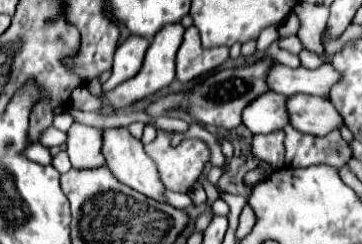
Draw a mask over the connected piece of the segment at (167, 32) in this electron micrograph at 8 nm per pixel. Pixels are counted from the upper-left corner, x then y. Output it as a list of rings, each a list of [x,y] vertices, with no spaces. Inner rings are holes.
[[[176,22],[176,26],[164,26],[164,30],[160,30],[160,34],[156,34],[156,38],[152,40],[150,48],[146,50],[144,56],[144,68],[138,70],[136,76],[132,76],[132,80],[128,78],[128,82],[120,82],[120,86],[116,86],[112,92],[106,92],[104,96],[116,106],[116,108],[128,108],[130,104],[134,104],[136,100],[142,100],[154,92],[158,92],[160,88],[166,88],[172,80],[174,80],[174,58],[176,58],[176,50],[182,42],[184,36],[184,26],[180,22]]]

